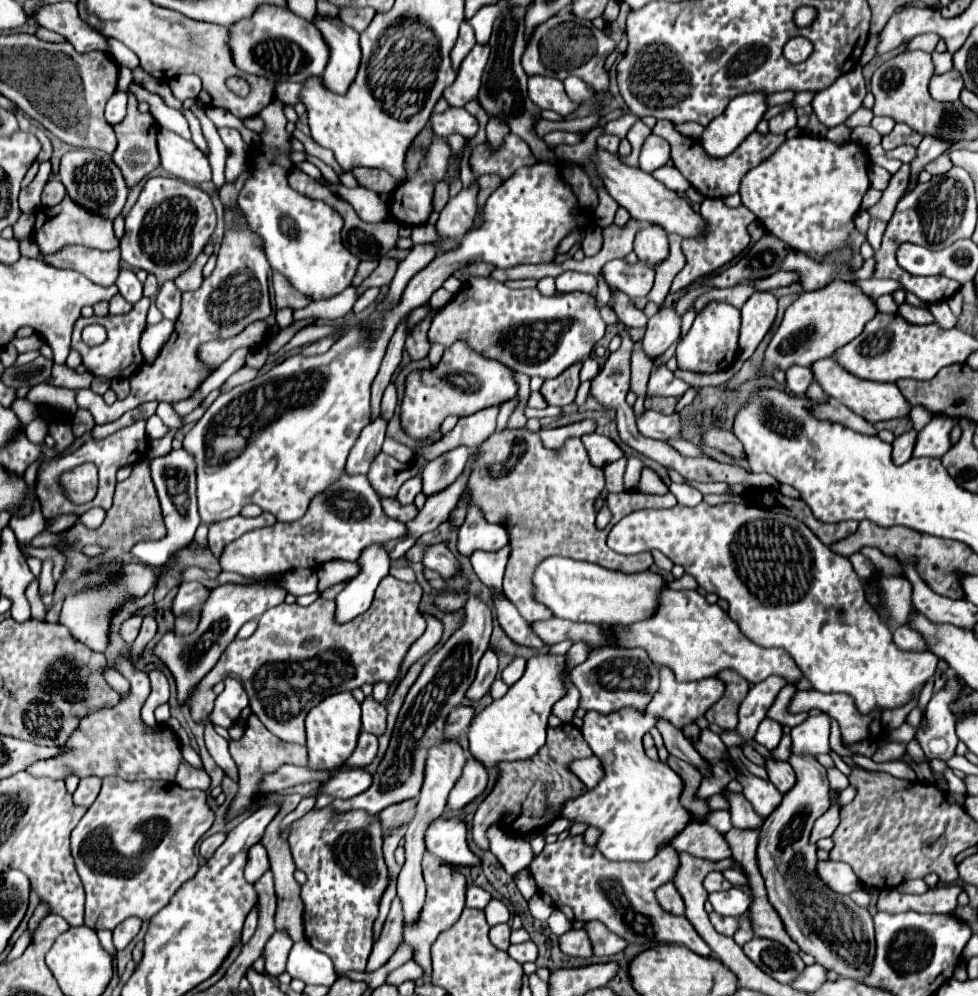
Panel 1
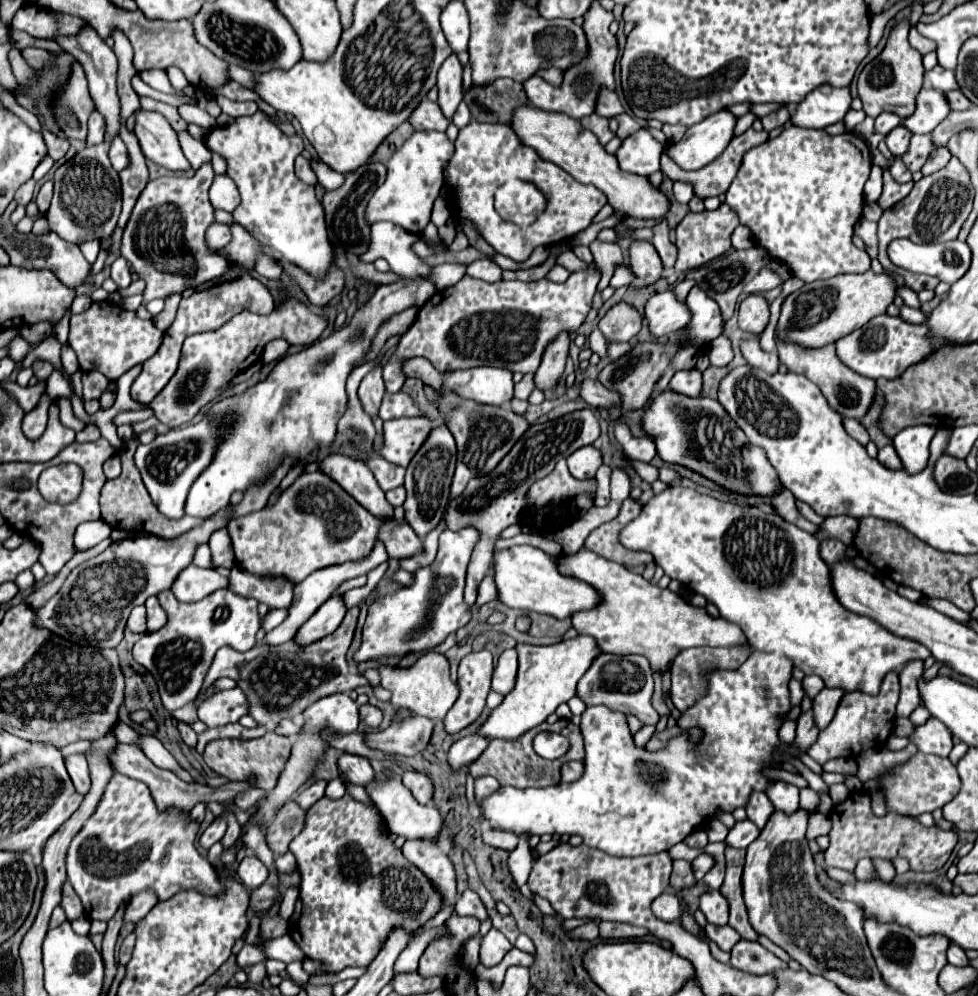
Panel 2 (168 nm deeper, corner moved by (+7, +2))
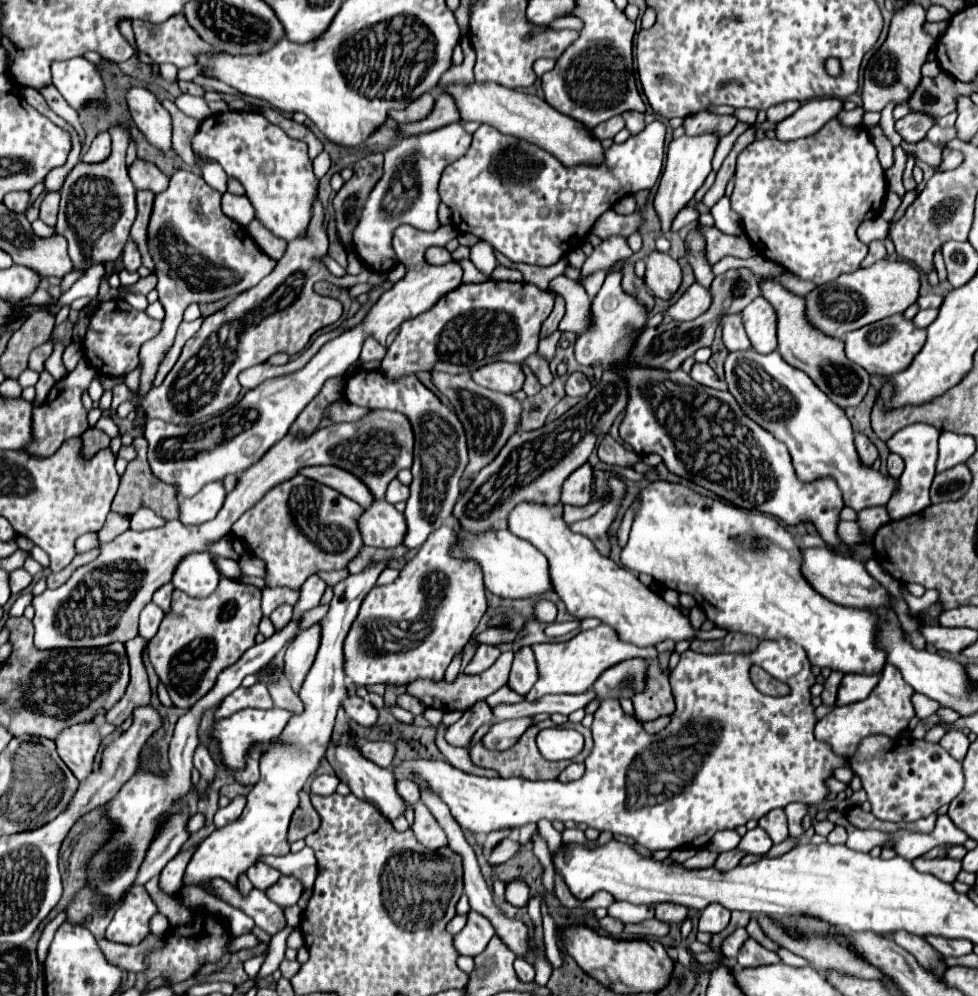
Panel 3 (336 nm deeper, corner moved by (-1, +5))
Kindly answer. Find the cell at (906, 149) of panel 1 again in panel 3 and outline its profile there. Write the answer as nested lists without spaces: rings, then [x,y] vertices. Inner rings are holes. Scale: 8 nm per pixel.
[[[934,124],[926,138],[928,138],[932,144],[936,144],[938,148],[944,148],[954,136],[956,136],[956,130],[954,130],[954,128],[948,128],[948,132],[946,132],[946,128],[940,128],[938,124]]]

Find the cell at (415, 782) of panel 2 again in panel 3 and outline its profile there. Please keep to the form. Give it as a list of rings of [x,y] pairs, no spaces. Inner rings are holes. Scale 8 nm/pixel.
[[[406,778],[398,780],[396,788],[398,788],[398,792],[404,796],[404,800],[408,804],[416,804],[420,800],[420,790],[418,790],[418,786],[412,780],[406,780]]]

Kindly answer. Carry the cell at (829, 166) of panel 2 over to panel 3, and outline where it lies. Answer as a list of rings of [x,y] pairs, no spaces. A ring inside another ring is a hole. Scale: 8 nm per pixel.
[[[830,120],[820,132],[794,142],[778,142],[776,138],[754,140],[738,156],[734,184],[730,196],[732,210],[740,214],[744,232],[756,252],[814,284],[832,282],[840,274],[860,268],[868,254],[868,246],[858,240],[856,228],[864,220],[880,214],[886,194],[884,170],[876,158],[876,146],[870,134],[864,128],[842,126],[838,120]]]

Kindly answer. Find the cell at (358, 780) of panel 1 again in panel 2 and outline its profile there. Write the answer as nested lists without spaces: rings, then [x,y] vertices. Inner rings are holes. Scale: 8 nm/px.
[[[344,753],[338,759],[338,767],[344,771],[344,775],[346,775],[346,779],[350,783],[364,785],[364,783],[374,779],[374,769],[372,769],[372,765],[370,765],[370,761],[366,757]]]

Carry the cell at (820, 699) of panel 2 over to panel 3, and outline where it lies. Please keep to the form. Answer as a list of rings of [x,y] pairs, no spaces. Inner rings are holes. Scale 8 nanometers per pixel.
[[[848,674],[842,678],[842,684],[838,688],[838,698],[836,706],[846,706],[852,704],[854,700],[864,700],[872,688],[878,684],[880,674],[876,676],[860,676],[860,674]]]

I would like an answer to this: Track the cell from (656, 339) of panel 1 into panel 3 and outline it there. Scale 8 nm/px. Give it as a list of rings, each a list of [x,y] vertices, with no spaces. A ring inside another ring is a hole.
[[[692,284],[670,308],[668,308],[668,316],[676,322],[686,322],[686,320],[694,320],[698,318],[702,312],[708,310],[708,304],[712,302],[710,290],[702,288],[700,284]]]

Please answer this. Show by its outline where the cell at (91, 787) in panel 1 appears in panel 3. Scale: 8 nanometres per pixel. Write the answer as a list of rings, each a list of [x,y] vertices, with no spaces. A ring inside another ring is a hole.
[[[80,724],[80,728],[68,728],[68,732],[62,732],[56,738],[60,758],[78,780],[86,780],[90,776],[94,756],[100,748],[96,726],[98,724]]]

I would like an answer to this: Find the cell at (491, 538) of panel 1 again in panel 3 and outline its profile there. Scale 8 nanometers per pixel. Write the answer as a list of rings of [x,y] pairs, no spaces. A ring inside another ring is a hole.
[[[442,526],[432,532],[418,554],[400,570],[400,576],[386,586],[374,586],[362,602],[360,614],[354,620],[348,640],[344,642],[346,666],[344,672],[358,686],[370,684],[408,684],[416,678],[440,680],[452,662],[454,654],[464,648],[472,632],[486,612],[482,568],[472,560],[456,560],[450,552],[456,548],[456,532],[452,526]]]

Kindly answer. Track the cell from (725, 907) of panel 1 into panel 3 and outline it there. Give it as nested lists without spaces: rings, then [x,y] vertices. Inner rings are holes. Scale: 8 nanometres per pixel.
[[[710,904],[700,914],[698,930],[700,932],[718,934],[718,932],[722,932],[728,926],[728,922],[730,922],[730,912],[724,906],[720,906],[720,904]]]

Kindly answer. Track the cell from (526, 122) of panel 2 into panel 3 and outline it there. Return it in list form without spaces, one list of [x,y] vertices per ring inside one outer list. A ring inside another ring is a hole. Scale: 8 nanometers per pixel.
[[[476,82],[470,86],[448,86],[446,92],[450,92],[456,98],[462,122],[470,122],[470,120],[480,124],[486,122],[498,128],[502,134],[528,140],[540,146],[542,150],[554,154],[564,166],[578,166],[578,164],[594,166],[594,164],[602,164],[604,160],[604,148],[600,140],[594,138],[584,124],[558,112],[546,100],[534,94],[522,94],[518,90],[504,88],[498,84],[476,84]]]

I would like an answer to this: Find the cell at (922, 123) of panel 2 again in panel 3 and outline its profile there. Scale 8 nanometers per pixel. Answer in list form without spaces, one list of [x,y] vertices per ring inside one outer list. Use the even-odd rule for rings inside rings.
[[[910,112],[908,116],[896,120],[896,130],[906,142],[918,142],[924,140],[926,132],[936,124],[936,118],[924,114],[924,112]]]

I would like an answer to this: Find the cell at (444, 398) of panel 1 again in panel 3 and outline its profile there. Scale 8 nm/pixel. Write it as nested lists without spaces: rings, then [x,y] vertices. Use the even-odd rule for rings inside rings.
[[[494,362],[494,364],[486,364],[486,366],[478,368],[476,372],[472,372],[472,380],[494,392],[514,394],[514,392],[522,390],[524,374],[518,364]]]

